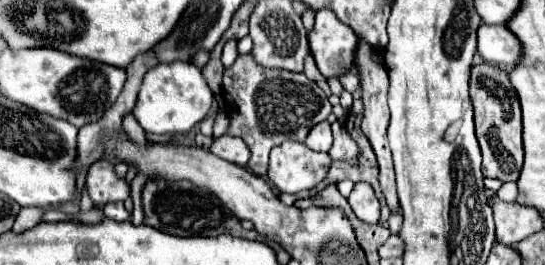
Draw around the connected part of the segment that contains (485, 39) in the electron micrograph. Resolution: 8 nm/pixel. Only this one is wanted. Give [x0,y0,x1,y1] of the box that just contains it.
[479,25,523,67]

